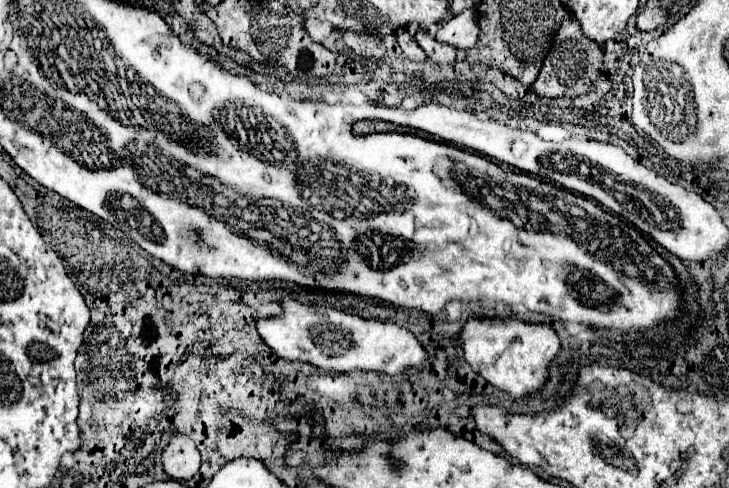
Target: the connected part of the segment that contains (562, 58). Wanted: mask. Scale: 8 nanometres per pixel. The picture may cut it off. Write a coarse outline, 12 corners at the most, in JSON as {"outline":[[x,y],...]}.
{"outline":[[568,11],[532,87],[540,97],[588,93],[602,47]]}

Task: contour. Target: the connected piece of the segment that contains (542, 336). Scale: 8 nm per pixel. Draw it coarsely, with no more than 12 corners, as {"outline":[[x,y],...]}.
{"outline":[[468,317],[466,363],[524,397],[560,351],[550,325]]}

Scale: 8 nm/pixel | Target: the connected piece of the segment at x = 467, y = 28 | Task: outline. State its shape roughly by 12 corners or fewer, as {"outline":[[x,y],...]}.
{"outline":[[476,9],[446,21],[436,39],[456,49],[476,47]]}

